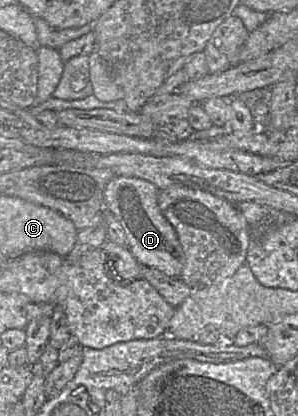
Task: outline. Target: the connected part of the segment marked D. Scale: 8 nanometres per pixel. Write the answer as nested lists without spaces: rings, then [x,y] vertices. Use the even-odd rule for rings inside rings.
[[[114,176],[104,191],[104,209],[122,225],[127,248],[142,265],[180,278],[182,271],[181,245],[174,227],[158,206],[160,190],[153,183],[136,177]]]

